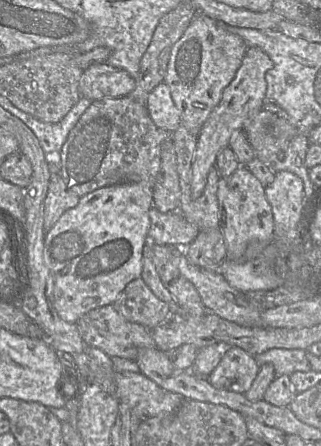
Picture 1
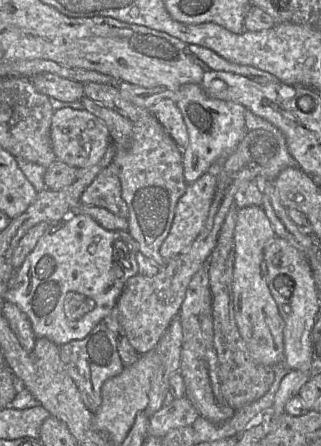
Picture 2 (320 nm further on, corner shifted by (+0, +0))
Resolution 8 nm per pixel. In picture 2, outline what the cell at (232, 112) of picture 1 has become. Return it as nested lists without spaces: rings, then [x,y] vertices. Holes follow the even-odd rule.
[[[216,161],[199,179],[188,184],[179,199],[172,227],[160,247],[160,254],[166,262],[185,252],[203,229],[222,161]]]

